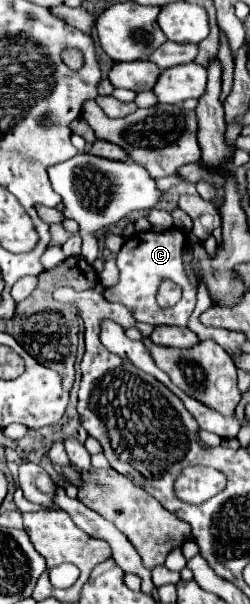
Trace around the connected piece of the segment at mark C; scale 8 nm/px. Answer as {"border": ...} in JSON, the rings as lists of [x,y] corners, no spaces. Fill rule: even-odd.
{"border":[[[178,227],[166,229],[166,231],[144,231],[144,233],[134,233],[130,239],[126,239],[126,243],[122,245],[120,253],[116,255],[116,263],[120,269],[120,281],[118,285],[110,287],[104,291],[104,297],[108,301],[116,301],[126,305],[136,321],[144,321],[150,325],[178,325],[178,327],[186,327],[188,317],[192,315],[194,307],[196,307],[196,287],[188,281],[186,269],[184,269],[184,261],[182,261],[182,253],[188,247],[188,239],[186,233]],[[162,279],[172,279],[174,283],[178,283],[182,287],[182,301],[178,301],[174,307],[162,309],[156,303],[156,291]]]}

